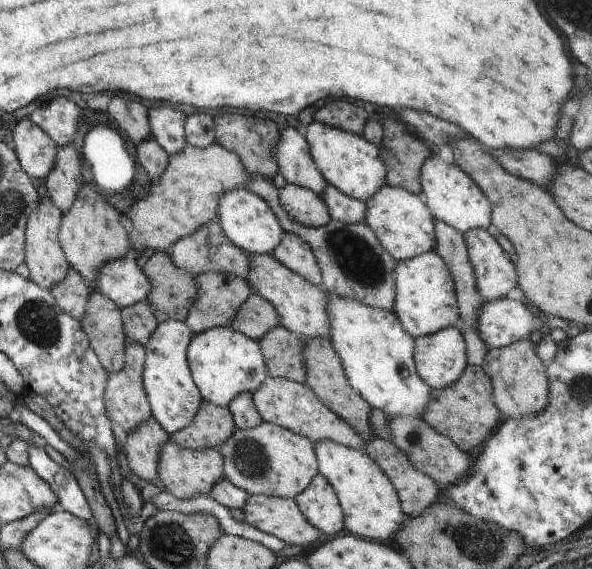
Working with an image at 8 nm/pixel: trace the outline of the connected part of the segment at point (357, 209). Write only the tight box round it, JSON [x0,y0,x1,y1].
[322,185,366,224]

